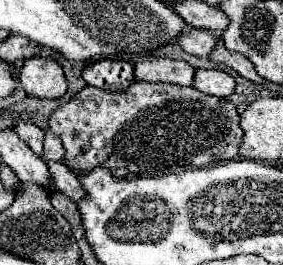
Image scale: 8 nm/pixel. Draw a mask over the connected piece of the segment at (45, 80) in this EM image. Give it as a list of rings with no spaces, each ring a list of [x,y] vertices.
[[[40,57],[24,61],[18,73],[18,81],[26,95],[36,99],[60,99],[68,89],[62,67],[52,59]]]

